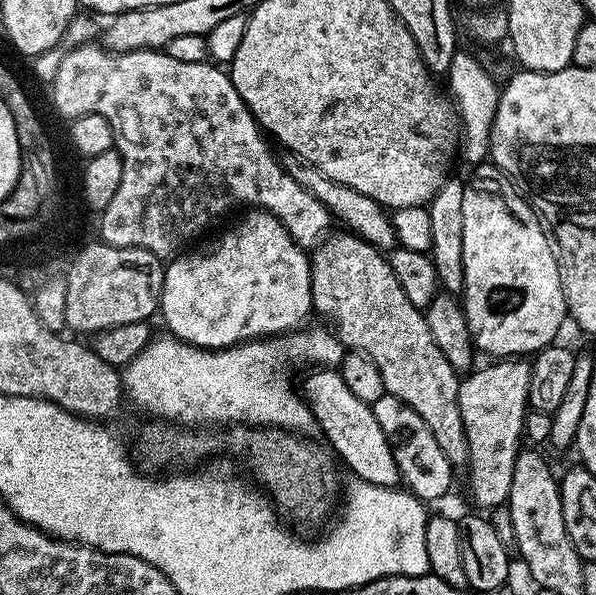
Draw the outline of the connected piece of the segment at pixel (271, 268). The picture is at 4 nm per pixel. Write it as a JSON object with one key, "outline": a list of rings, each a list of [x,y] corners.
{"outline":[[[251,208],[244,214],[247,215],[232,230],[225,231],[220,238],[215,238],[212,242],[205,243],[204,246],[196,245],[191,248],[196,248],[196,250],[188,249],[186,252],[180,252],[166,263],[163,271],[163,291],[159,297],[158,313],[163,314],[164,324],[171,329],[168,331],[183,342],[188,342],[190,346],[200,346],[206,350],[224,350],[226,346],[235,346],[239,342],[249,342],[268,336],[283,336],[288,332],[298,331],[302,327],[299,325],[310,314],[313,314],[311,304],[311,259],[308,251],[292,240],[287,229],[281,224],[281,220],[277,216],[273,216],[271,211],[262,208]]]}

